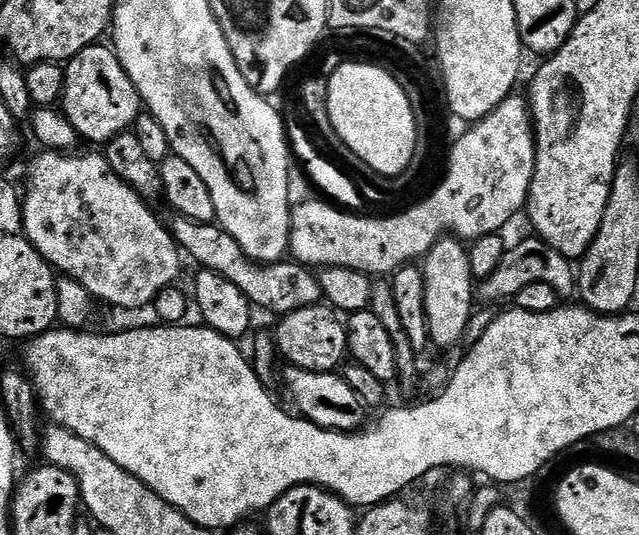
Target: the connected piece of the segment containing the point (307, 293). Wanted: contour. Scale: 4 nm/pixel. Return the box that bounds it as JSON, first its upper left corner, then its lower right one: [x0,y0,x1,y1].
[171,217,323,317]

